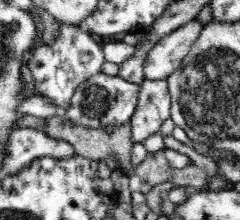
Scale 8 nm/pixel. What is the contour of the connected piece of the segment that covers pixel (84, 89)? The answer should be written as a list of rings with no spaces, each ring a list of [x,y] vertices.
[[[101,73],[99,76],[91,77],[86,80],[75,92],[72,97],[71,107],[66,111],[66,118],[89,127],[101,127],[101,123],[112,123],[117,121],[123,124],[135,113],[140,89],[142,85],[125,81],[121,77],[111,77]]]

